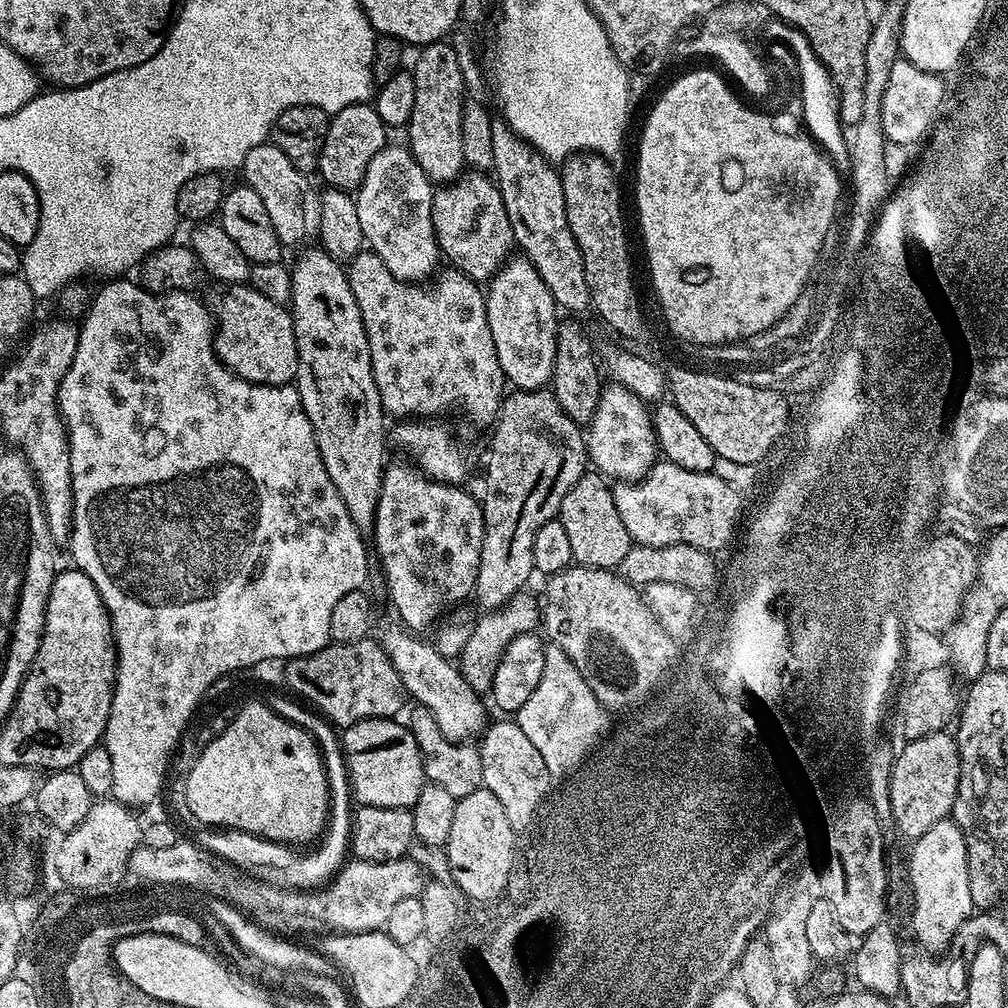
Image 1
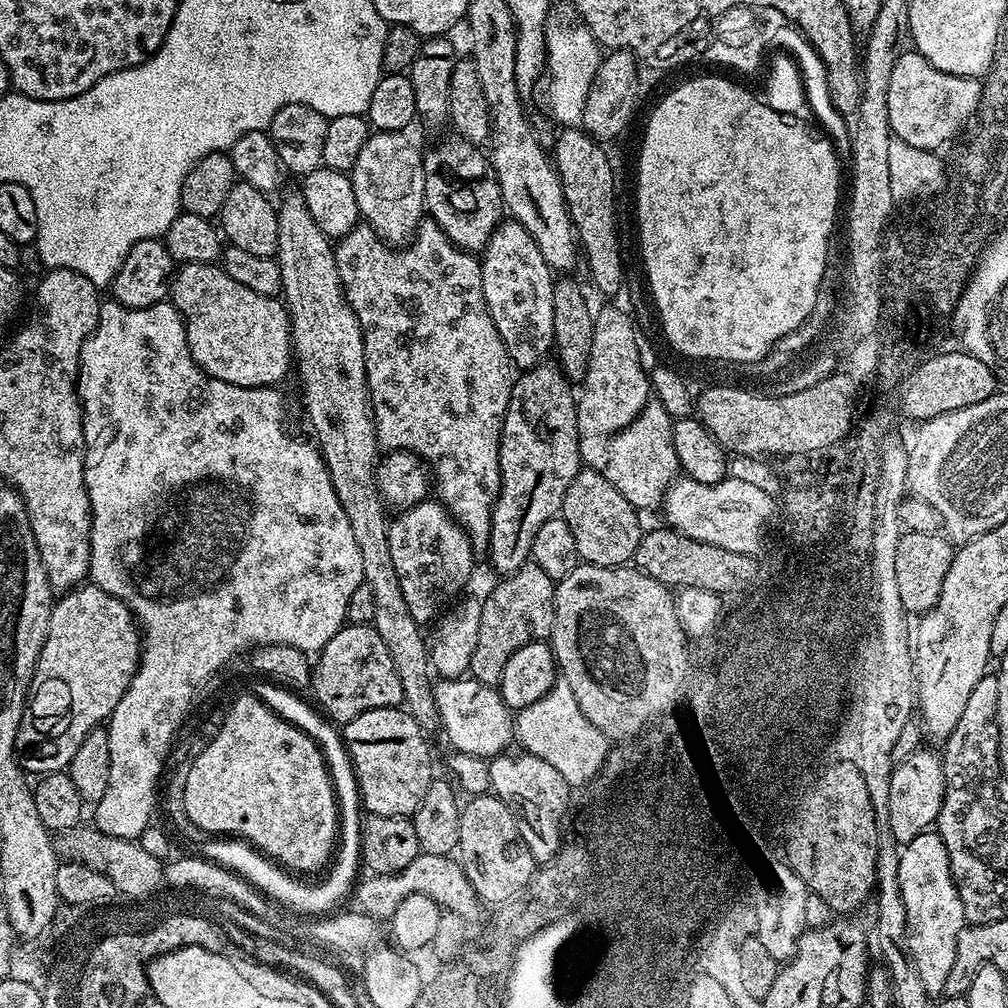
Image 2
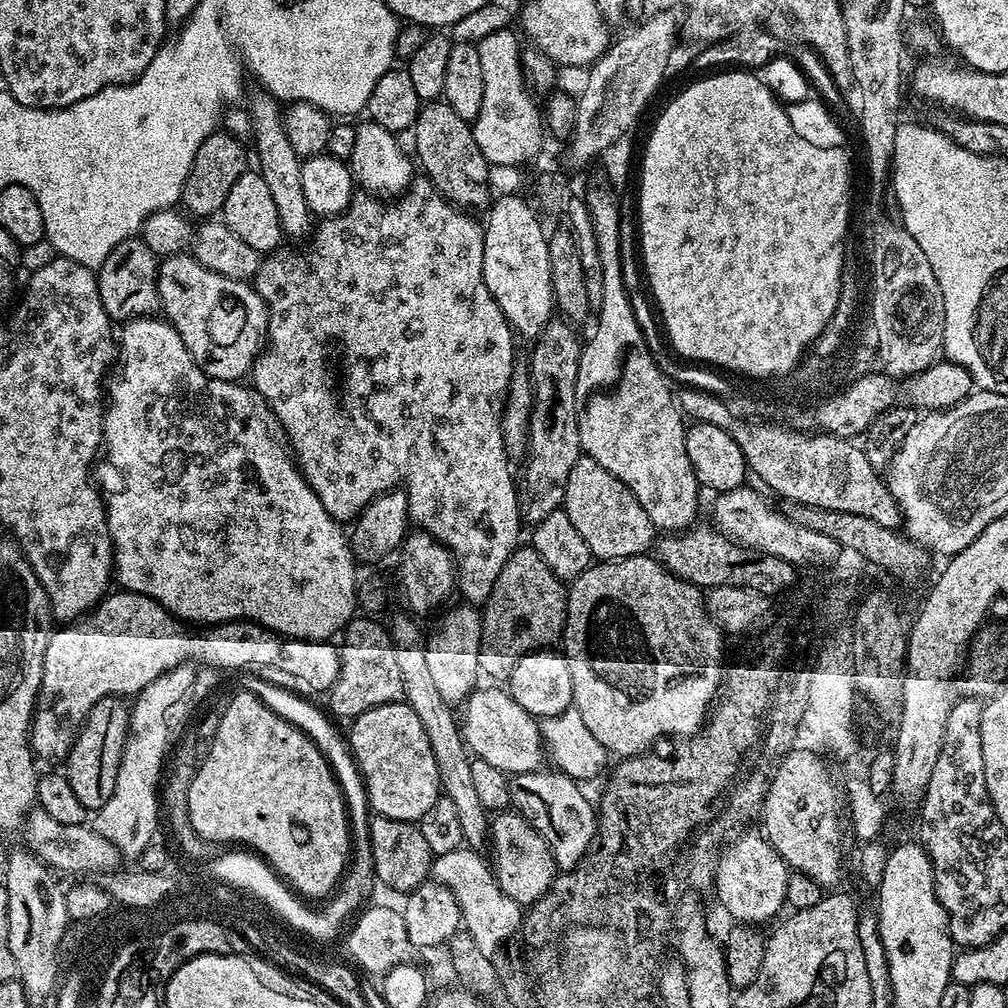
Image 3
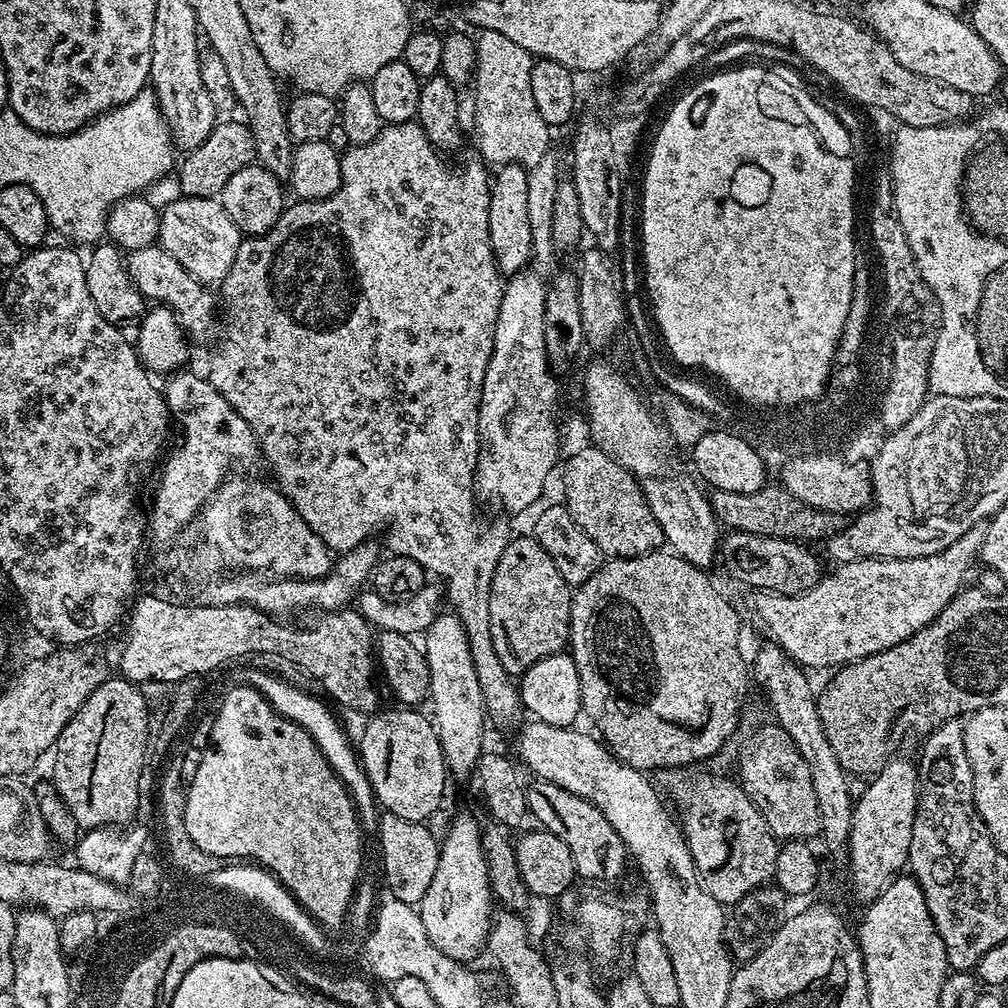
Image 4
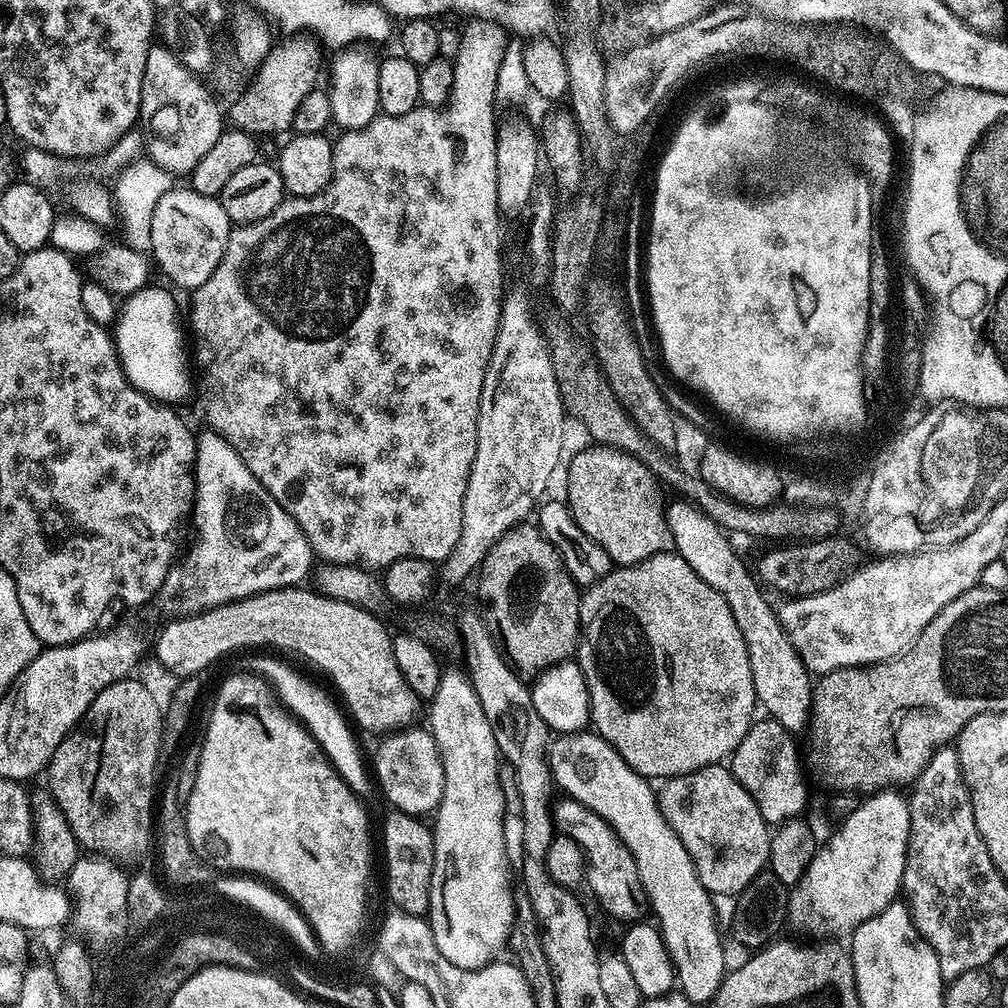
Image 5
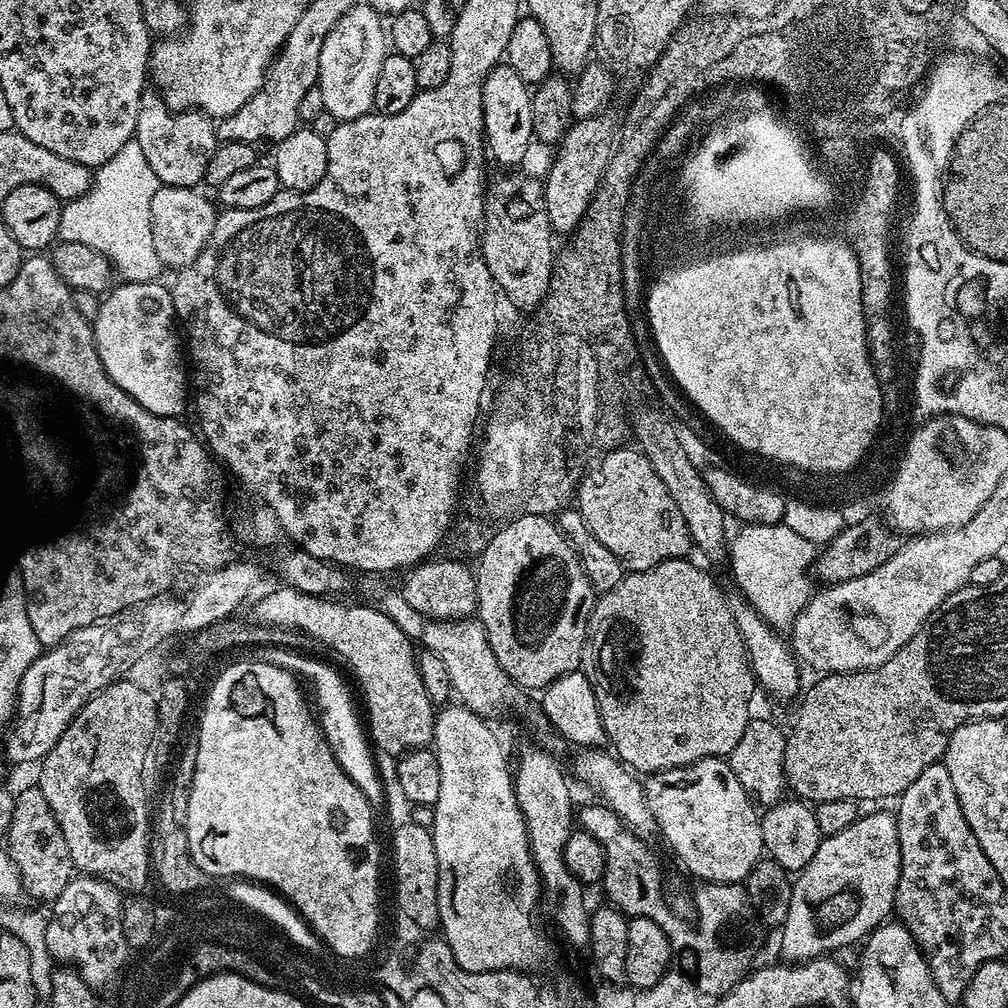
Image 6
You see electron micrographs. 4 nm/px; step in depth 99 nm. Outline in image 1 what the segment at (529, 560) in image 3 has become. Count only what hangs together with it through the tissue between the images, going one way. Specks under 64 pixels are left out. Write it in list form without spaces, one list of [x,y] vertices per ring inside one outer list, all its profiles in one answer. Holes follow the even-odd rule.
[[[528,590],[520,592],[514,598],[507,600],[502,607],[485,611],[484,616],[481,615],[477,619],[474,634],[470,634],[466,646],[460,651],[458,657],[460,676],[477,694],[491,693],[496,667],[509,642],[519,636],[526,636],[537,631],[542,620],[542,612],[538,607],[537,597],[535,600],[530,592]]]

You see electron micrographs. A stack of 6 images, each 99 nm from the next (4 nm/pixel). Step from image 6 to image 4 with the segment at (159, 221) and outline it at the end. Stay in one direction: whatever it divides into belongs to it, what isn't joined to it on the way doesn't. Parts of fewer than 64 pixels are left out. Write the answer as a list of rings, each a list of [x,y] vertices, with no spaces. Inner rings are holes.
[[[179,197],[165,205],[161,211],[159,247],[177,259],[201,284],[216,286],[223,283],[243,239],[233,219],[215,197]]]

